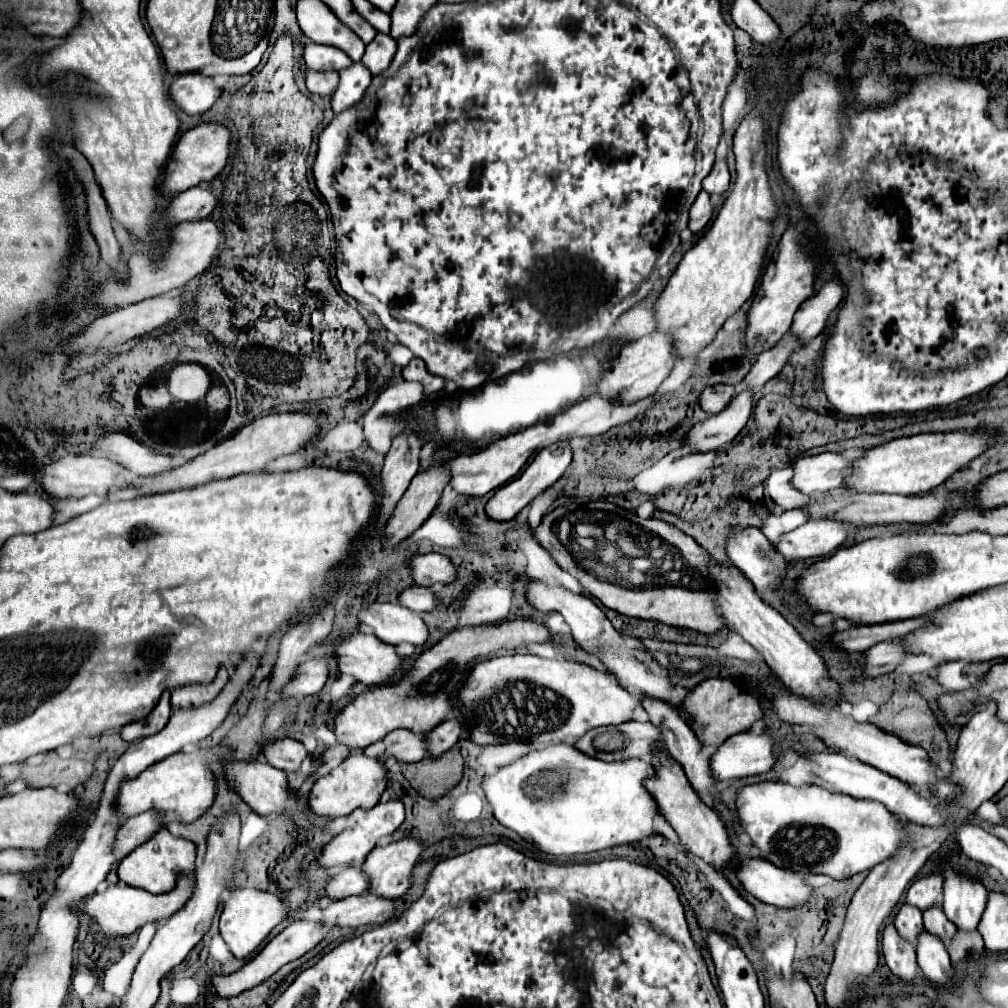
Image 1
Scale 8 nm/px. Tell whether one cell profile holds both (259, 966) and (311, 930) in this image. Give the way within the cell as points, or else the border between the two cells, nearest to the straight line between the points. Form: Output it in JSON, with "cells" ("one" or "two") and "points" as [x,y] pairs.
{"cells":"one","points":[[288,954]]}

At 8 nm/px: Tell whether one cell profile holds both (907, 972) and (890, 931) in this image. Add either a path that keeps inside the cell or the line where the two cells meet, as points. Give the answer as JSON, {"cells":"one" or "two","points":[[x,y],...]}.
{"cells":"one","points":[[907,971],[897,957]]}

